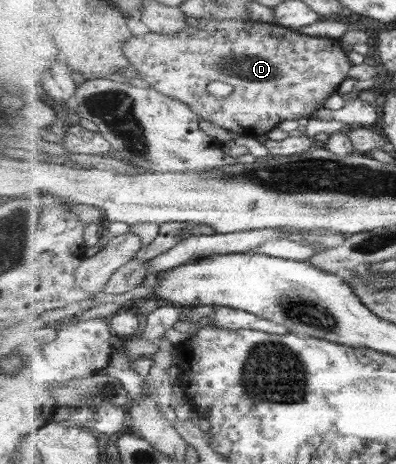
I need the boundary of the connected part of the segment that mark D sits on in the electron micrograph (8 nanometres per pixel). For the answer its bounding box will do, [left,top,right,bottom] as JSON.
[124,19,353,138]

